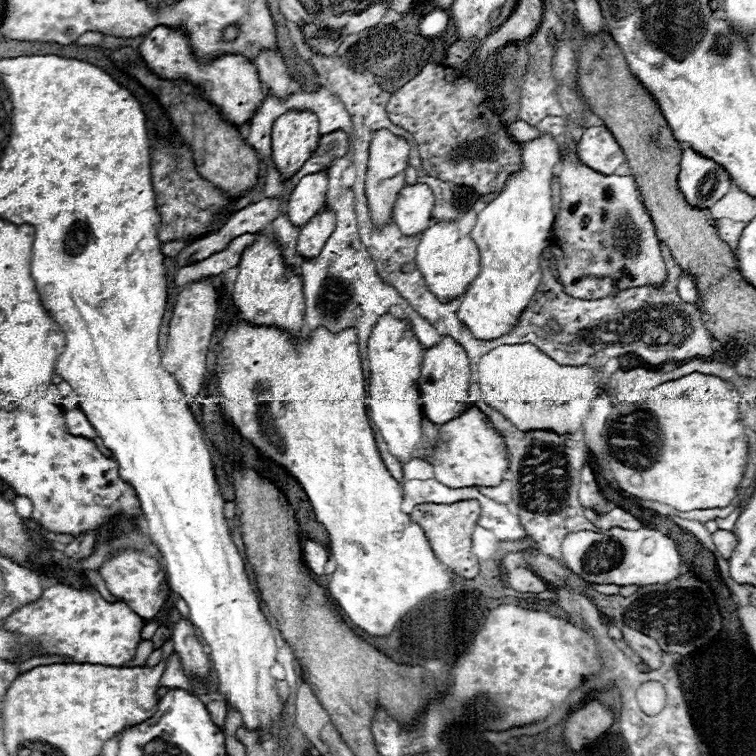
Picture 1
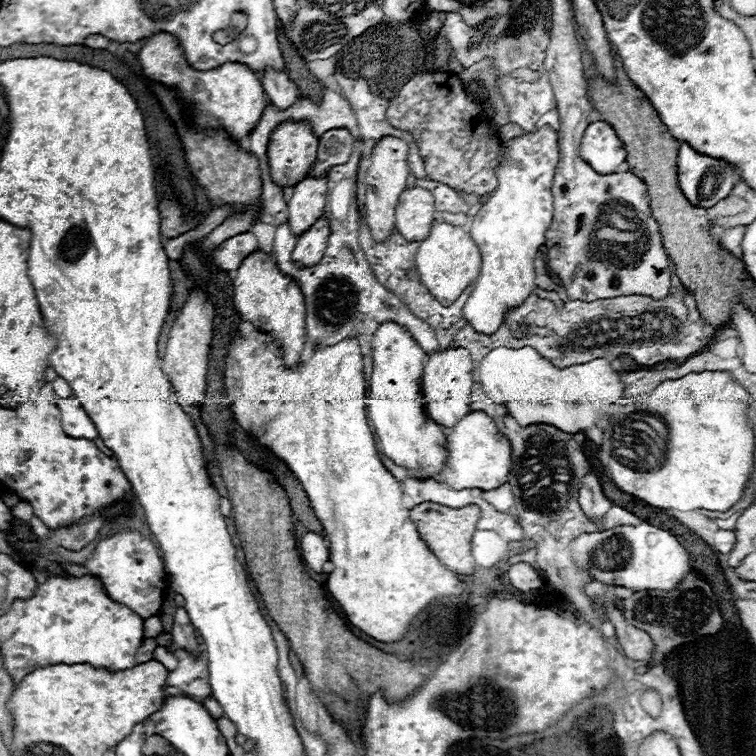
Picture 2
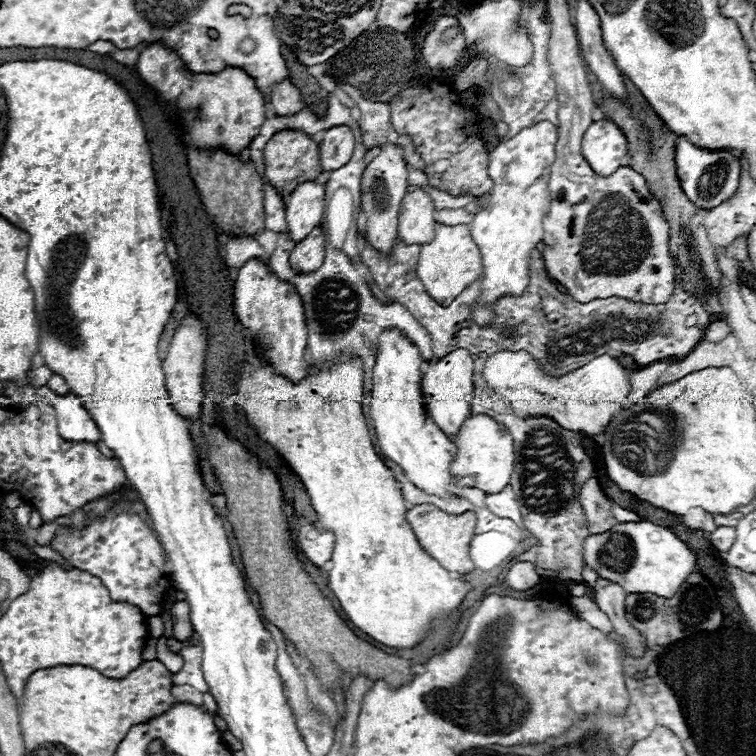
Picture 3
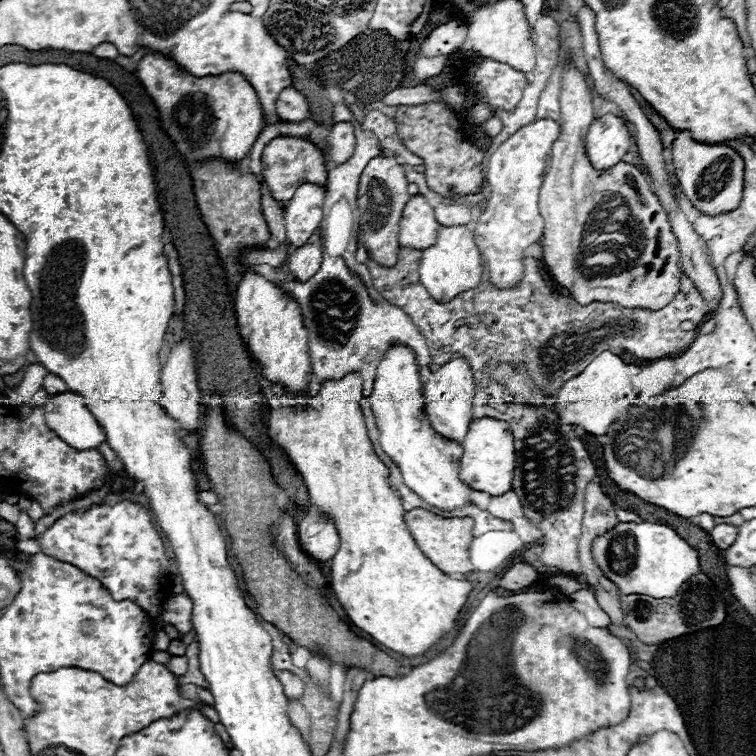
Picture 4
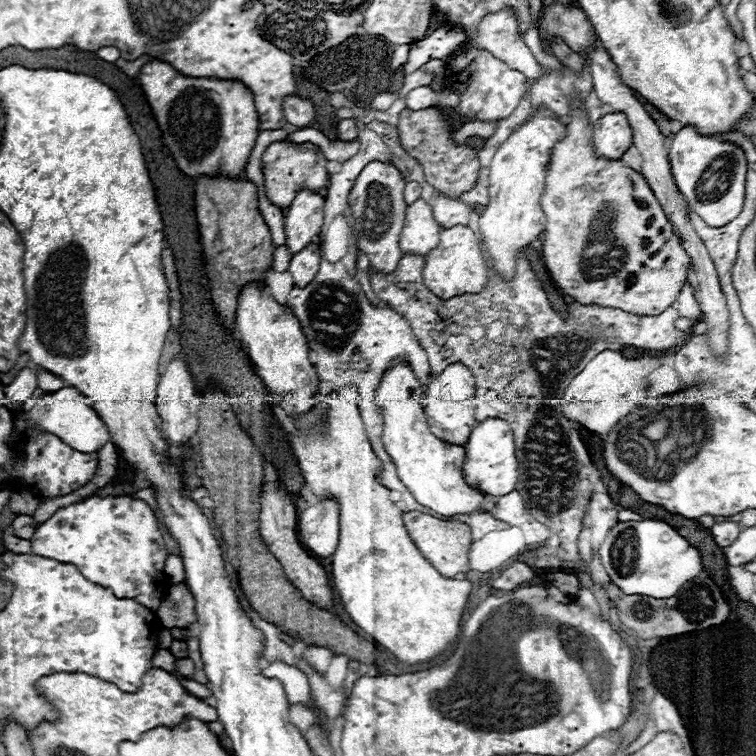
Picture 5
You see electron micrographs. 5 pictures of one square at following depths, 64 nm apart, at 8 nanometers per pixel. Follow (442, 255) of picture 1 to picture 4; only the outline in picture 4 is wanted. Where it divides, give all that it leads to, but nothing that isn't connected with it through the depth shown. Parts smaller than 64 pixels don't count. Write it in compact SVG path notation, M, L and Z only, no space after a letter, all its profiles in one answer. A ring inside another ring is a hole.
M442 226L438 230L436 244L422 252L422 264L418 270L424 288L432 294L434 300L450 302L460 292L476 288L484 274L484 260L474 242L472 230L466 226Z

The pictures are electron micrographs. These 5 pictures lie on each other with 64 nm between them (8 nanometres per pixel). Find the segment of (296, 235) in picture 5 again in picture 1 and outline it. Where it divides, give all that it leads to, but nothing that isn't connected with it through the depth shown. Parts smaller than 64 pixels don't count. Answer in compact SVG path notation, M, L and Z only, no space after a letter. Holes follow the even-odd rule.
M308 174L304 176L286 204L286 214L296 228L302 228L306 222L312 220L314 214L322 212L326 206L326 190L328 190L328 174Z

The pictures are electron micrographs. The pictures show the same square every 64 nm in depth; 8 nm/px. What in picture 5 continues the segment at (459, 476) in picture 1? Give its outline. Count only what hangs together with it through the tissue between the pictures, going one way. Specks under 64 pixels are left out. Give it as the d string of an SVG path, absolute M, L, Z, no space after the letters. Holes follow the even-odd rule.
M486 418L474 426L470 440L464 444L466 448L466 464L464 464L464 478L472 488L478 488L492 496L504 496L516 488L518 482L518 458L514 436L506 420Z

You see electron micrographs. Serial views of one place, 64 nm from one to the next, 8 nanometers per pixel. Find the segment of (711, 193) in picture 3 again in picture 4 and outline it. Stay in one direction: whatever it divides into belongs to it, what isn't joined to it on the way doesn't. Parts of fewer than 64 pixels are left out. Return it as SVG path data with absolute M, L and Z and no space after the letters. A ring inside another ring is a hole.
M682 130L672 142L672 170L682 194L692 202L694 208L698 208L706 216L728 214L742 202L744 160L730 146L696 142L688 130Z

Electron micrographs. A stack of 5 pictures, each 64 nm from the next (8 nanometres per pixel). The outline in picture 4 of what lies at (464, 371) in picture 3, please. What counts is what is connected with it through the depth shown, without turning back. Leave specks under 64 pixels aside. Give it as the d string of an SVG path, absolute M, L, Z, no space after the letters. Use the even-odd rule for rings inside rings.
M454 356L454 360L446 362L442 368L430 374L426 384L422 386L424 394L424 412L428 416L430 426L434 432L438 432L442 438L452 442L462 442L470 422L472 422L472 404L474 404L474 376L468 360L462 356Z

